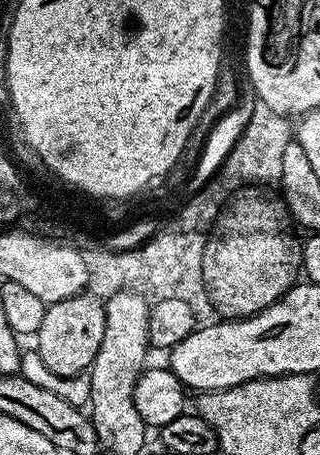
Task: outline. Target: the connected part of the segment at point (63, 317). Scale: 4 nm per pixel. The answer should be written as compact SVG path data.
M84 290L65 302L48 304L41 330L33 337L34 347L41 354L45 366L55 374L78 376L86 373L97 358L105 335L106 303L100 297Z

